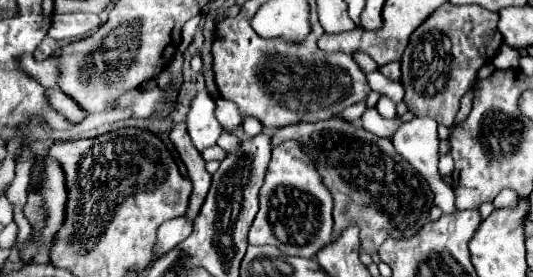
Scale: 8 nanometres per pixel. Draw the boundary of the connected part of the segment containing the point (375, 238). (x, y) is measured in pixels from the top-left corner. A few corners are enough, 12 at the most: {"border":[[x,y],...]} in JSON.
{"border":[[344,119],[282,127],[320,163],[334,237],[360,253],[428,223],[432,193],[390,139]]}

